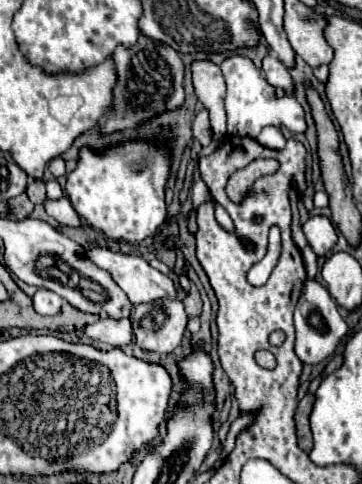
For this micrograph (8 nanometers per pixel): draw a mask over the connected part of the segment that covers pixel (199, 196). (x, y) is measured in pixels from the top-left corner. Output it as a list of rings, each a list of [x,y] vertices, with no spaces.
[[[194,161],[194,185],[192,185],[192,219],[190,219],[190,231],[194,233],[194,211],[208,201],[208,187],[204,185],[200,171],[198,171],[198,161]]]

